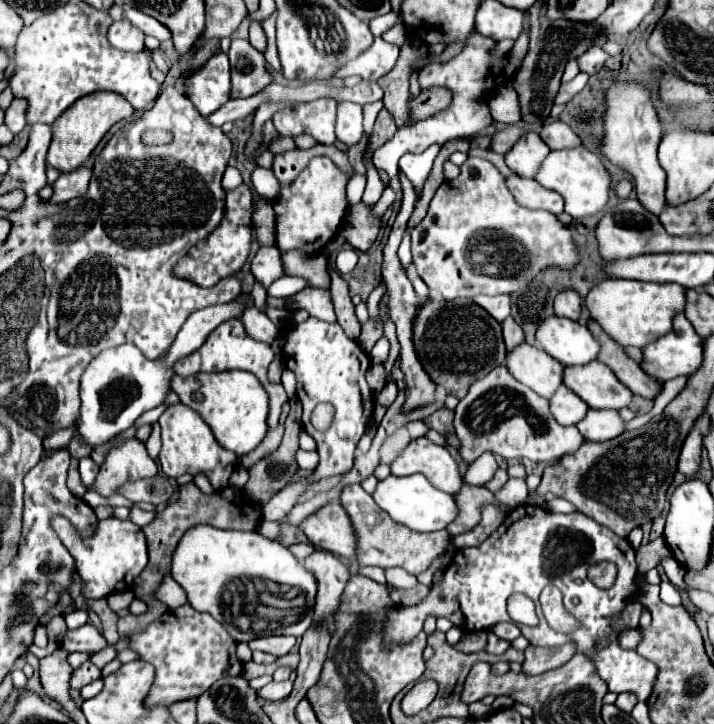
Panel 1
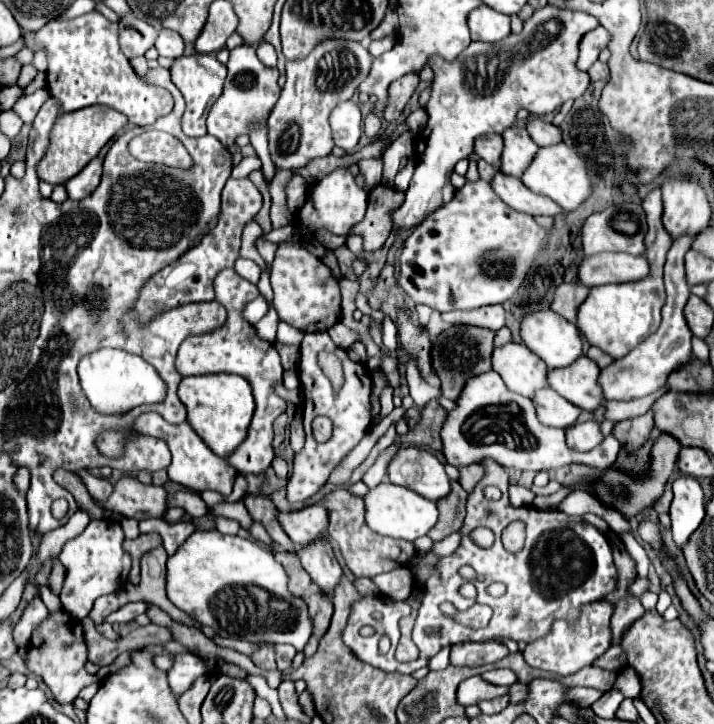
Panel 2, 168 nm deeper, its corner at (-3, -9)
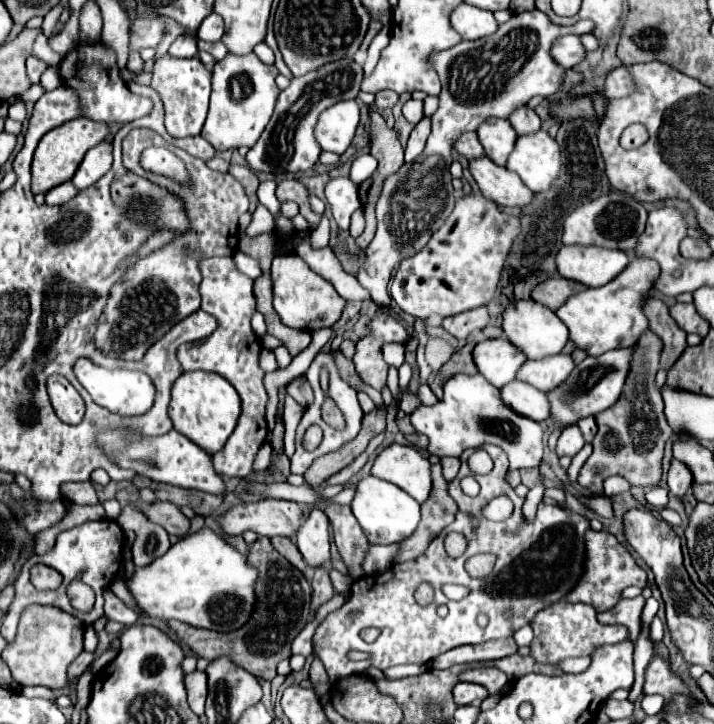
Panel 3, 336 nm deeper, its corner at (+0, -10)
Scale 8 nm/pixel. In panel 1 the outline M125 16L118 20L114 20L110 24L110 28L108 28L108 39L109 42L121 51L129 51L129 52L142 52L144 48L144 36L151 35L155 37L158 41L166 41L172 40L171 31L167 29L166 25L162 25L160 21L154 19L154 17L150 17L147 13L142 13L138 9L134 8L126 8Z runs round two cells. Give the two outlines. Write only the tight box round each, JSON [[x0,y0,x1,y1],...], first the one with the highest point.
[[124,8,172,42],[107,17,144,52]]

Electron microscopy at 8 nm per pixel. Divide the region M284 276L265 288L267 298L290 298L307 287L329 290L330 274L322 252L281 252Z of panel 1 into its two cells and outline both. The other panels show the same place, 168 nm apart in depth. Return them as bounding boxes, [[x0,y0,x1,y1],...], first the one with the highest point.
[[281,252,331,290],[265,276,308,298]]

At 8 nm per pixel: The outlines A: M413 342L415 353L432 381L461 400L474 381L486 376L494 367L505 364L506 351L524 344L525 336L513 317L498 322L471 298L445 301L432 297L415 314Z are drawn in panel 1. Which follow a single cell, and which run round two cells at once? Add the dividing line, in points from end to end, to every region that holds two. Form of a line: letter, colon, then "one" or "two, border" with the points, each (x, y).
A: two, border (501, 322), (501, 335), (504, 346), (507, 349)

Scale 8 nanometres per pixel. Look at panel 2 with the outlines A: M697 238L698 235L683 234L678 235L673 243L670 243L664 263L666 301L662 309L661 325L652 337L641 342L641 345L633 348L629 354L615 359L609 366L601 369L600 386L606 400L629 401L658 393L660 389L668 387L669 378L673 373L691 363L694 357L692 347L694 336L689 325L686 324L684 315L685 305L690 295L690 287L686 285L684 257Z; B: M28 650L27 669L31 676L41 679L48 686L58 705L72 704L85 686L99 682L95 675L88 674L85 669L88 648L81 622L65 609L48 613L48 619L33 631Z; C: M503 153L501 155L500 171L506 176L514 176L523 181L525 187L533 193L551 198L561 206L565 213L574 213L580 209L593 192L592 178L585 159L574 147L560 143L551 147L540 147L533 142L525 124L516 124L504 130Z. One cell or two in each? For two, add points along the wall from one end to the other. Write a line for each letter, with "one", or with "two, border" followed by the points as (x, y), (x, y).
A: one
B: one
C: two, border (540, 147), (529, 163), (521, 178)

